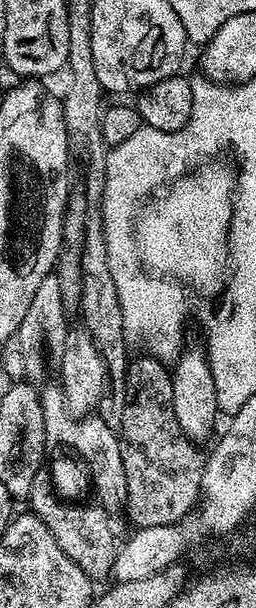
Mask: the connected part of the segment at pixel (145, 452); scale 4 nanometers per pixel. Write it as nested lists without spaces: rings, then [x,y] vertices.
[[[148,354],[130,359],[126,396],[123,411],[120,413],[119,435],[121,438],[121,453],[127,474],[127,498],[124,509],[129,510],[129,516],[137,528],[159,526],[160,524],[184,521],[188,512],[194,511],[201,490],[201,475],[204,472],[206,457],[202,450],[185,436],[180,429],[179,421],[175,418],[174,403],[172,402],[173,378],[170,369],[162,361]]]

